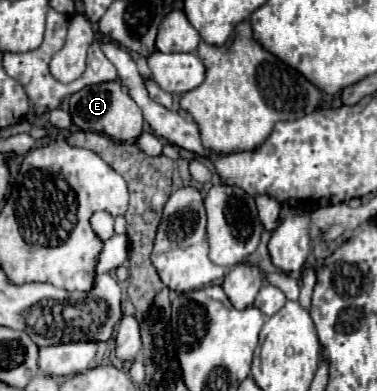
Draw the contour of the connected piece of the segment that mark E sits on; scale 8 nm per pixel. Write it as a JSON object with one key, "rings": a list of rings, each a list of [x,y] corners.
{"rings":[[[102,82],[94,86],[86,86],[80,92],[70,96],[70,116],[72,122],[80,130],[104,132],[106,136],[118,142],[134,142],[142,134],[142,110],[132,102],[128,92],[120,86],[120,82]]]}

